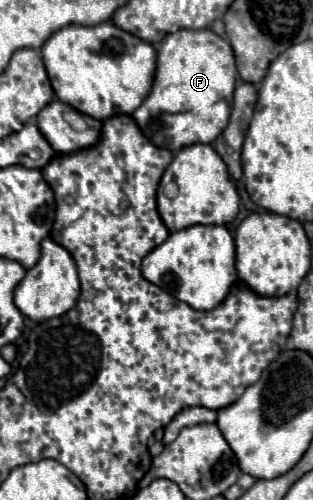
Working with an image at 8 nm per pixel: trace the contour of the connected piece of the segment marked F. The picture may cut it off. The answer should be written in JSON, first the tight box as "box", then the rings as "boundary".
{"box":[133,29,237,153],"boundary":[[[211,29],[171,33],[163,39],[157,53],[155,89],[151,89],[143,105],[135,109],[133,119],[153,145],[173,153],[193,143],[213,143],[227,127],[235,83],[237,67],[229,41]]]}

